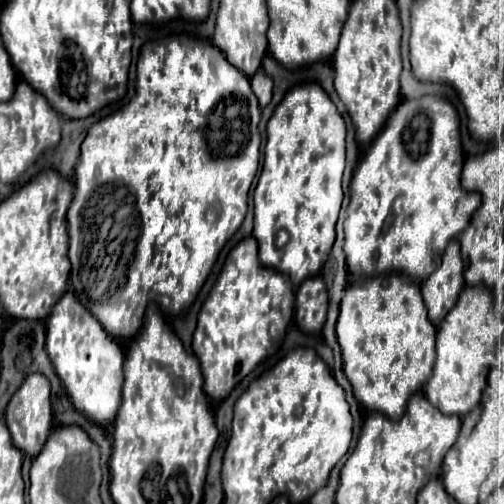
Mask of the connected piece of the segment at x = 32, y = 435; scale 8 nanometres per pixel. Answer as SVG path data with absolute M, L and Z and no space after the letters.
M27 374L25 382L17 388L17 394L13 394L7 412L5 412L7 428L11 432L13 444L27 452L29 456L37 456L43 448L45 440L49 438L49 432L53 428L53 408L51 408L51 384L43 374Z

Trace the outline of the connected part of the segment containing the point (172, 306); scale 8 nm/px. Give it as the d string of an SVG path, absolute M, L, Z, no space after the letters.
M173 34L163 42L145 42L137 62L137 80L135 80L135 94L133 98L117 112L101 118L93 124L87 132L87 138L81 144L79 162L75 168L75 196L67 210L67 224L69 224L69 254L71 254L71 286L77 294L79 302L89 308L89 312L103 324L103 328L115 338L133 338L141 326L147 304L161 298L161 308L165 314L179 314L187 310L199 288L203 286L205 278L211 272L211 266L225 246L225 242L237 232L245 214L247 214L247 196L253 184L253 178L259 168L259 118L261 108L257 106L257 96L249 86L249 78L241 74L235 66L229 66L229 60L217 46L211 42L187 36L187 34Z

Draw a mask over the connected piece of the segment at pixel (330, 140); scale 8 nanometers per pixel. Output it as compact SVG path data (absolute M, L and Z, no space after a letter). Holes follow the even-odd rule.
M307 82L295 86L287 92L283 102L275 108L271 120L267 122L267 144L265 162L259 176L257 188L253 192L255 202L255 226L253 236L259 242L259 260L263 266L287 274L295 286L305 278L317 276L331 252L335 242L335 222L341 210L341 178L345 168L345 122L337 112L335 104L329 100L327 92L317 82ZM279 230L289 232L289 242L283 248L275 248L275 234Z

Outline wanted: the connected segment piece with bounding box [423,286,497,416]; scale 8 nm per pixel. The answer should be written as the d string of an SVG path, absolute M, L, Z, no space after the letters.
M465 286L457 298L453 310L441 320L437 330L437 360L429 382L423 392L427 400L443 414L465 416L473 404L469 394L475 386L475 378L487 378L489 364L483 356L483 318L497 318L493 310L493 296L485 286Z

